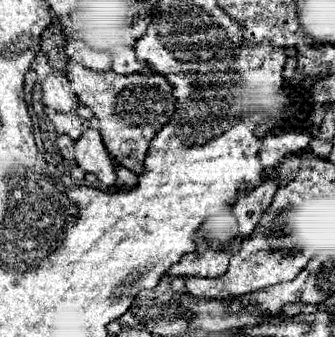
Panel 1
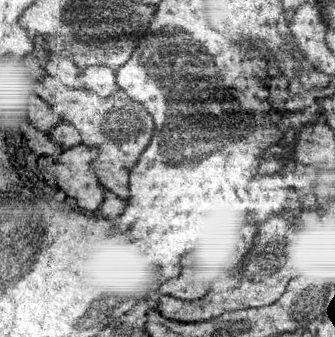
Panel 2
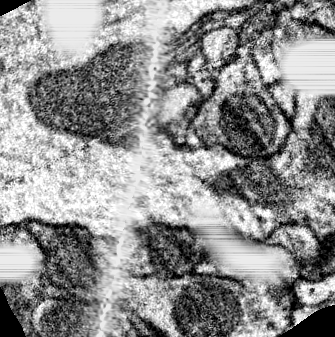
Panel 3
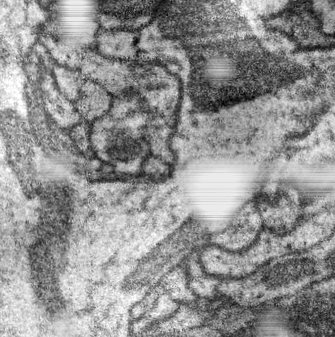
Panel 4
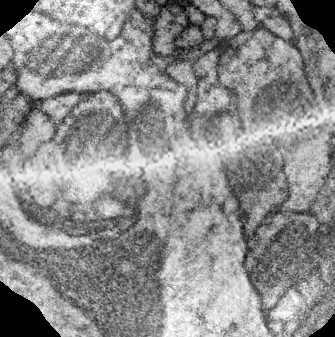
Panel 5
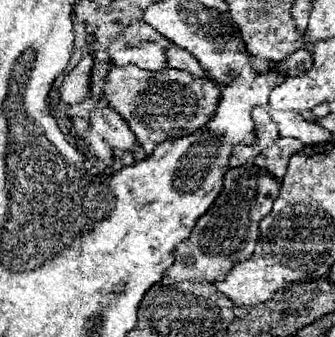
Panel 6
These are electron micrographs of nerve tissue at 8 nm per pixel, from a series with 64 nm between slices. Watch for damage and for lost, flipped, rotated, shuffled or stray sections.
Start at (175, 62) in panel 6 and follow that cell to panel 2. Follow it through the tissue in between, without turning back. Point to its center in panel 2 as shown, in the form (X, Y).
(100, 79)

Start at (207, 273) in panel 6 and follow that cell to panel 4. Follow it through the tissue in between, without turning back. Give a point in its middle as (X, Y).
(244, 227)

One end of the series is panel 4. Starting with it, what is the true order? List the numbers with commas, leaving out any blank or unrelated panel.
4, 2, 1, 3, 5, 6

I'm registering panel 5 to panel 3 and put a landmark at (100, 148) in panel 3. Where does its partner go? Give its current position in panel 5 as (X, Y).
(164, 267)

